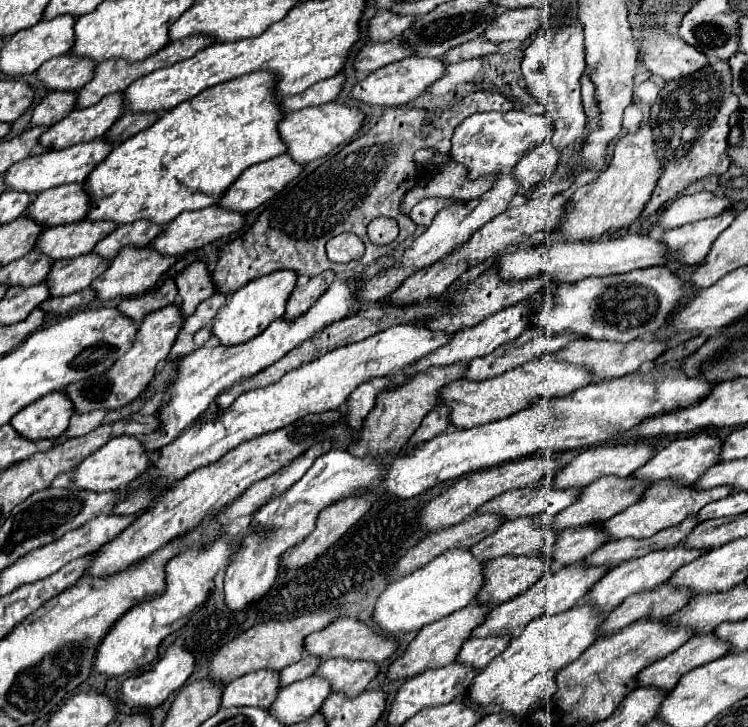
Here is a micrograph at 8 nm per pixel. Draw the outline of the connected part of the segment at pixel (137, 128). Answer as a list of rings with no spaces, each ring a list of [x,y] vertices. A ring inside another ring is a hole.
[[[123,114],[111,126],[111,130],[107,130],[107,134],[103,136],[103,140],[109,140],[113,144],[121,144],[123,140],[131,138],[133,134],[149,128],[155,120],[157,120],[155,114]]]

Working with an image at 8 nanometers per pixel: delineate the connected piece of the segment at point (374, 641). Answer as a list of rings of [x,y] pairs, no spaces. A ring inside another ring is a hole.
[[[337,618],[335,622],[331,622],[329,626],[325,626],[319,632],[313,632],[305,638],[303,642],[303,650],[309,656],[321,658],[321,660],[329,660],[329,658],[349,658],[349,660],[367,660],[367,662],[383,662],[385,658],[389,658],[395,652],[397,644],[395,640],[377,636],[371,628],[367,628],[365,624],[361,624],[355,618]]]

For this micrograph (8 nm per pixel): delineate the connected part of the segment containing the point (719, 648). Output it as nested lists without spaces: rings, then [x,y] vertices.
[[[713,634],[693,636],[673,654],[641,670],[639,676],[635,678],[635,686],[637,688],[659,688],[659,690],[669,692],[673,690],[673,686],[679,682],[679,678],[685,672],[721,658],[723,654],[727,654],[727,650],[729,646],[725,646],[725,642],[717,642]]]

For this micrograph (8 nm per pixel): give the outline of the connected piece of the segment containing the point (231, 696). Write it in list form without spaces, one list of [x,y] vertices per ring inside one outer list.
[[[261,670],[261,674],[245,674],[223,688],[221,708],[269,708],[279,692],[279,678],[273,670]]]

